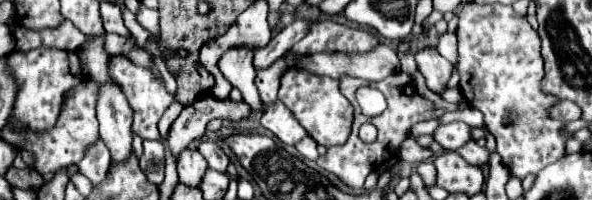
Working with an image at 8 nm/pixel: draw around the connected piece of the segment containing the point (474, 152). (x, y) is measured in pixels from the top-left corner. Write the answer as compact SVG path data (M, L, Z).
M468 141L466 145L462 145L462 149L458 149L458 153L470 165L478 165L480 167L480 165L488 163L488 151L484 147L478 147L476 141Z

